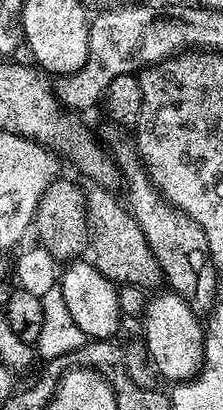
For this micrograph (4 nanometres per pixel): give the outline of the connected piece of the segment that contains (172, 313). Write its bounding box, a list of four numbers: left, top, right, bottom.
[142,292,205,384]

